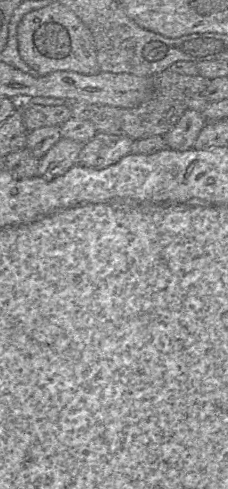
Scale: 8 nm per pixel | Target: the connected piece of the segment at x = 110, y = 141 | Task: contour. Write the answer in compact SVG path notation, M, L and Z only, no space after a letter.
M97 133L83 145L77 164L88 168L102 169L130 154L134 140L121 135Z

